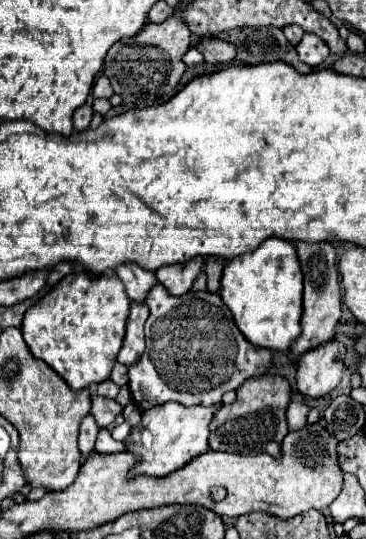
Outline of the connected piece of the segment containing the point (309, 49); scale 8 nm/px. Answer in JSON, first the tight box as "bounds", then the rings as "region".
{"bounds":[297,32,329,66],"region":[[[311,32],[303,34],[301,42],[297,44],[297,52],[299,52],[299,58],[309,66],[319,66],[329,56],[327,44]]]}

